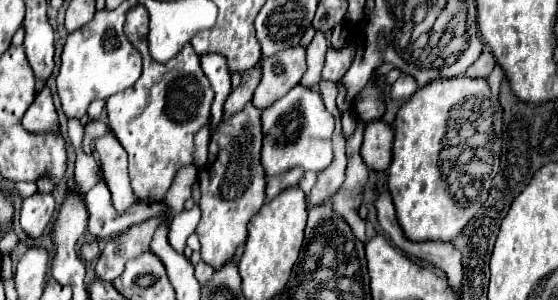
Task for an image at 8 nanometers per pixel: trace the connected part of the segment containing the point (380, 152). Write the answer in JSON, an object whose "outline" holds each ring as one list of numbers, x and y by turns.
{"outline":[[384,120,368,122,362,142,362,156,366,166,376,172,384,172,392,160,392,142,394,130,388,122]]}

